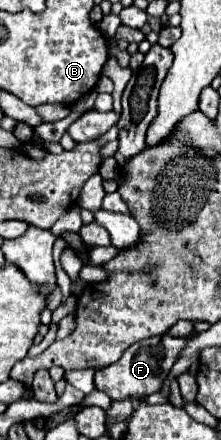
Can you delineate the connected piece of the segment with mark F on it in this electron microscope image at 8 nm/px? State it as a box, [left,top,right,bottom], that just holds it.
[93,333,187,401]

